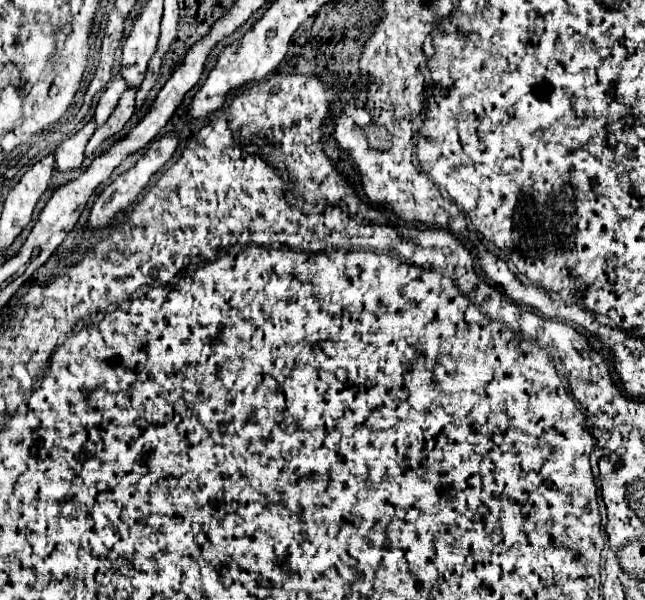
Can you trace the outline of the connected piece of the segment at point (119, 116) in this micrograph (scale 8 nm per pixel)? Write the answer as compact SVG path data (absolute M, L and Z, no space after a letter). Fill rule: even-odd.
M123 92L123 96L119 98L119 104L115 108L115 112L109 116L109 120L95 130L95 134L91 136L91 140L85 146L85 158L93 156L93 152L111 136L119 134L123 130L123 126L129 122L129 118L135 112L135 92Z

